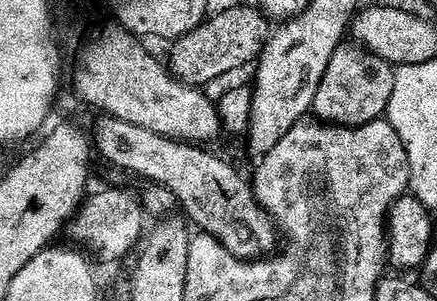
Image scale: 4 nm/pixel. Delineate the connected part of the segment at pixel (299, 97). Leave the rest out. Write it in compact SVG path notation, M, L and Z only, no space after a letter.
M267 46L259 57L253 108L247 140L251 148L263 156L284 139L294 125L305 119L313 109L318 88L337 46Z

